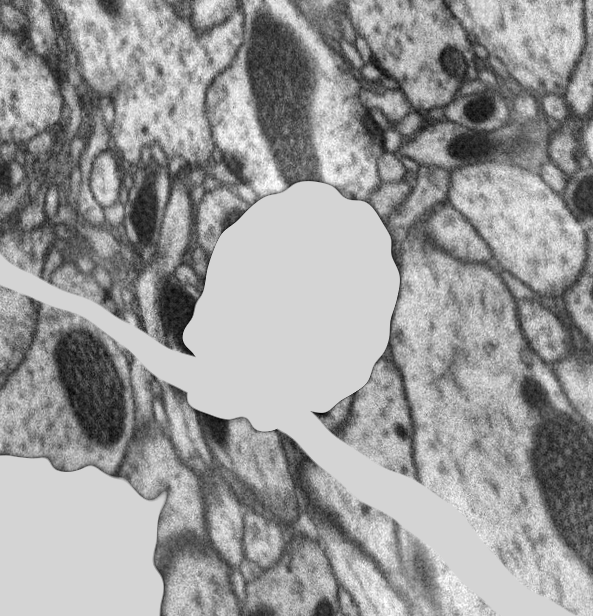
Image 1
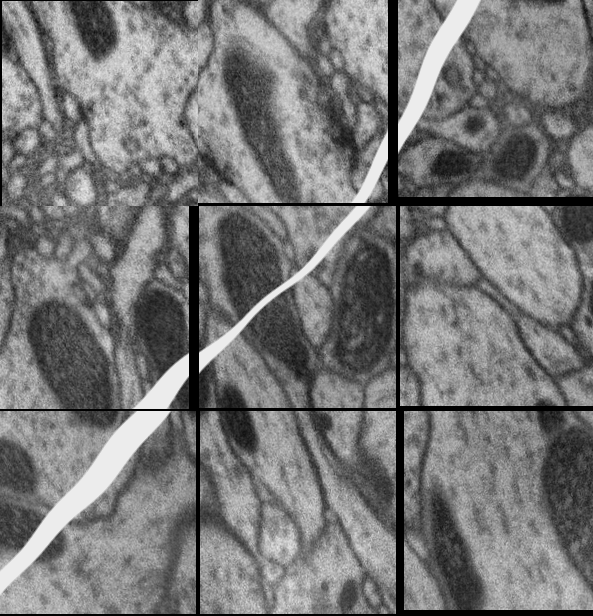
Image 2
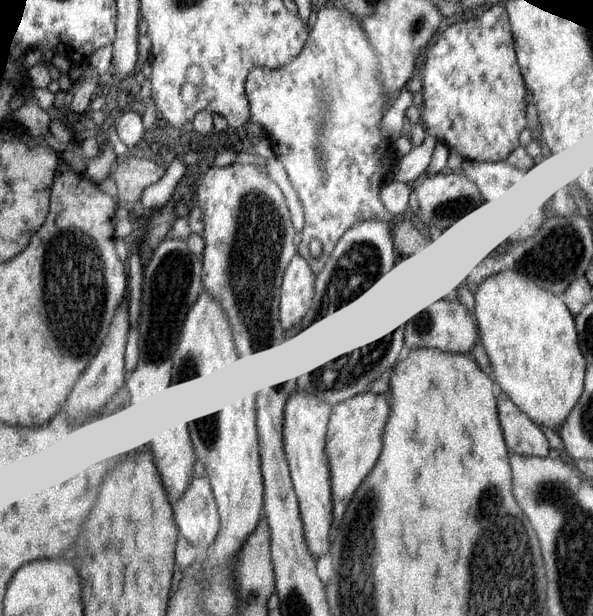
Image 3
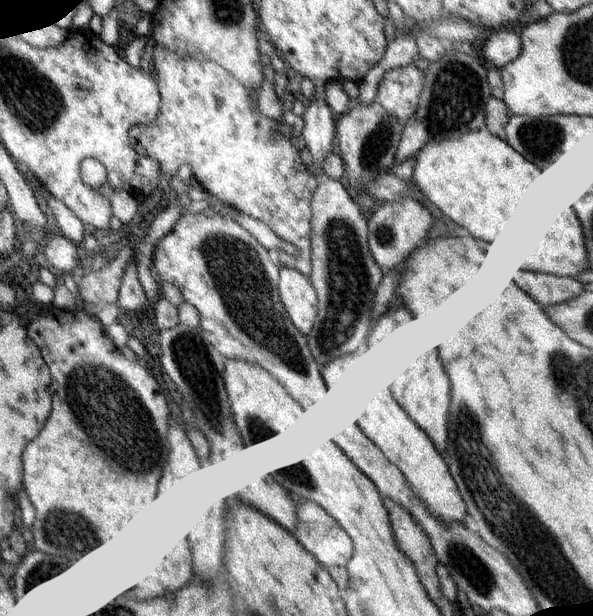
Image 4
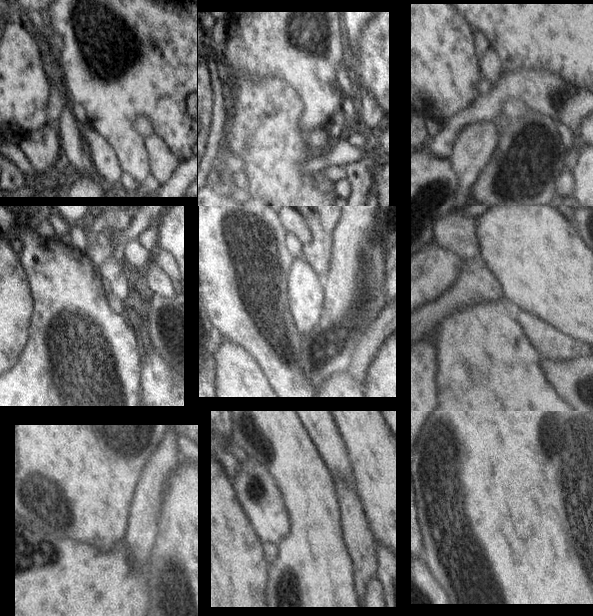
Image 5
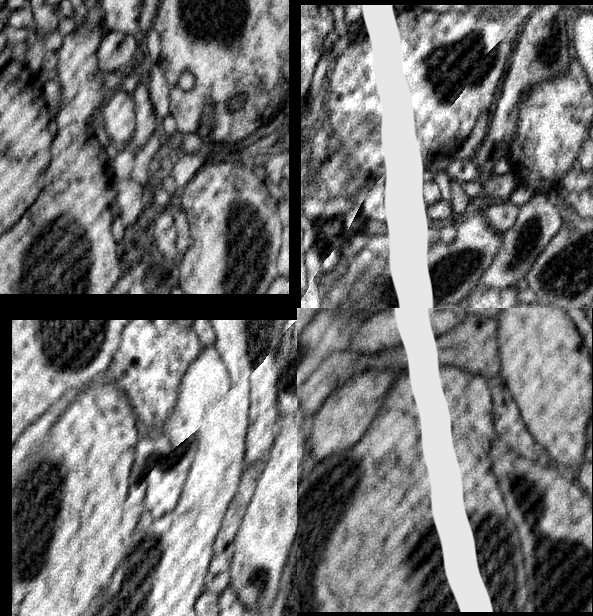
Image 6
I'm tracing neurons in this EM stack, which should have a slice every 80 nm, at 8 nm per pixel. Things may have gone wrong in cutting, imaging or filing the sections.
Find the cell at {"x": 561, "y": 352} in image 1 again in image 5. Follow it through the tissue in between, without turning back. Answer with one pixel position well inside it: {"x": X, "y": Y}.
{"x": 550, "y": 342}

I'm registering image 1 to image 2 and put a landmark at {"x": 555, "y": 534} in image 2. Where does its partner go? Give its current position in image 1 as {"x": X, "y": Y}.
{"x": 553, "y": 525}

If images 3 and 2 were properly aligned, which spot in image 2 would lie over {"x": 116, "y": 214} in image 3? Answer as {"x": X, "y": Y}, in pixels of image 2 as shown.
{"x": 83, "y": 273}

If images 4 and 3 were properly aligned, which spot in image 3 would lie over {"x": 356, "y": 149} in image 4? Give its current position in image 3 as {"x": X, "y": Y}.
{"x": 425, "y": 203}

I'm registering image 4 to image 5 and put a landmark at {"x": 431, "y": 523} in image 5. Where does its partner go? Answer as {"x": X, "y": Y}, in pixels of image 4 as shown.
{"x": 478, "y": 499}

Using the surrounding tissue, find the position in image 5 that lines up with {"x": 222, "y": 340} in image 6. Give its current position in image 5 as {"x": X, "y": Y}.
{"x": 236, "y": 338}

